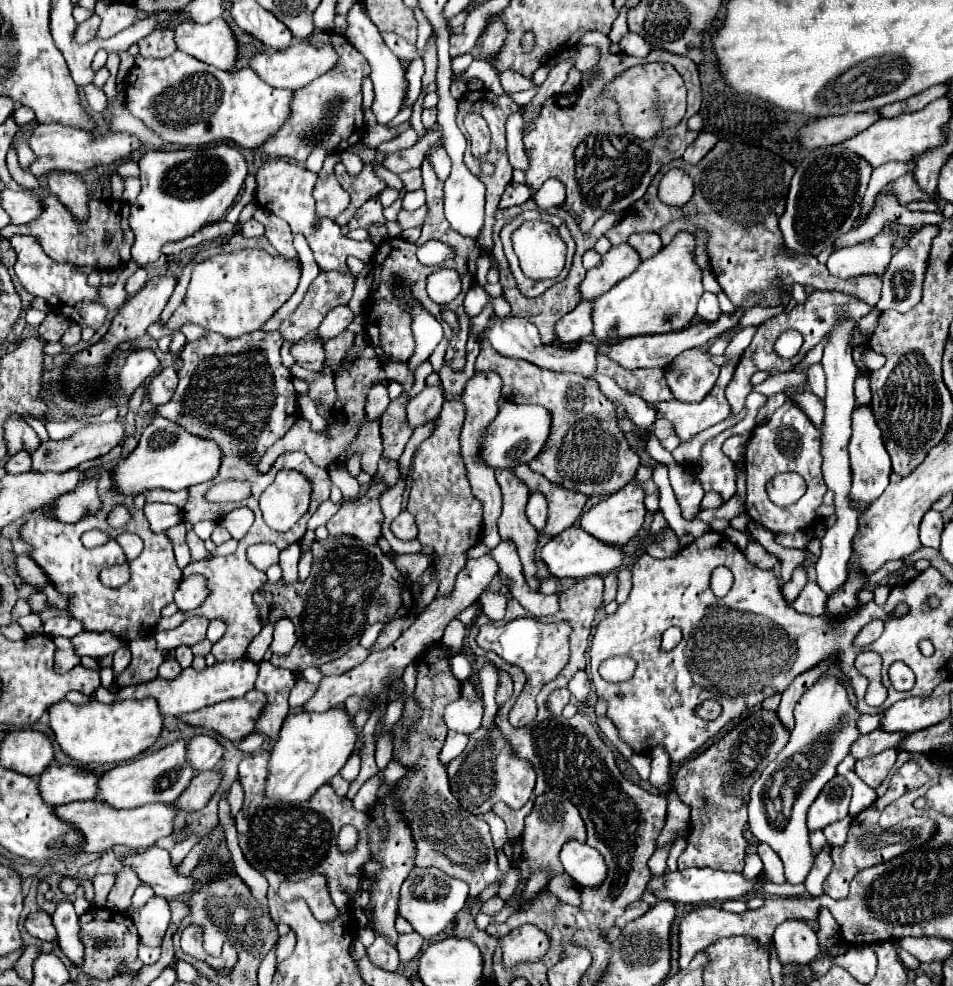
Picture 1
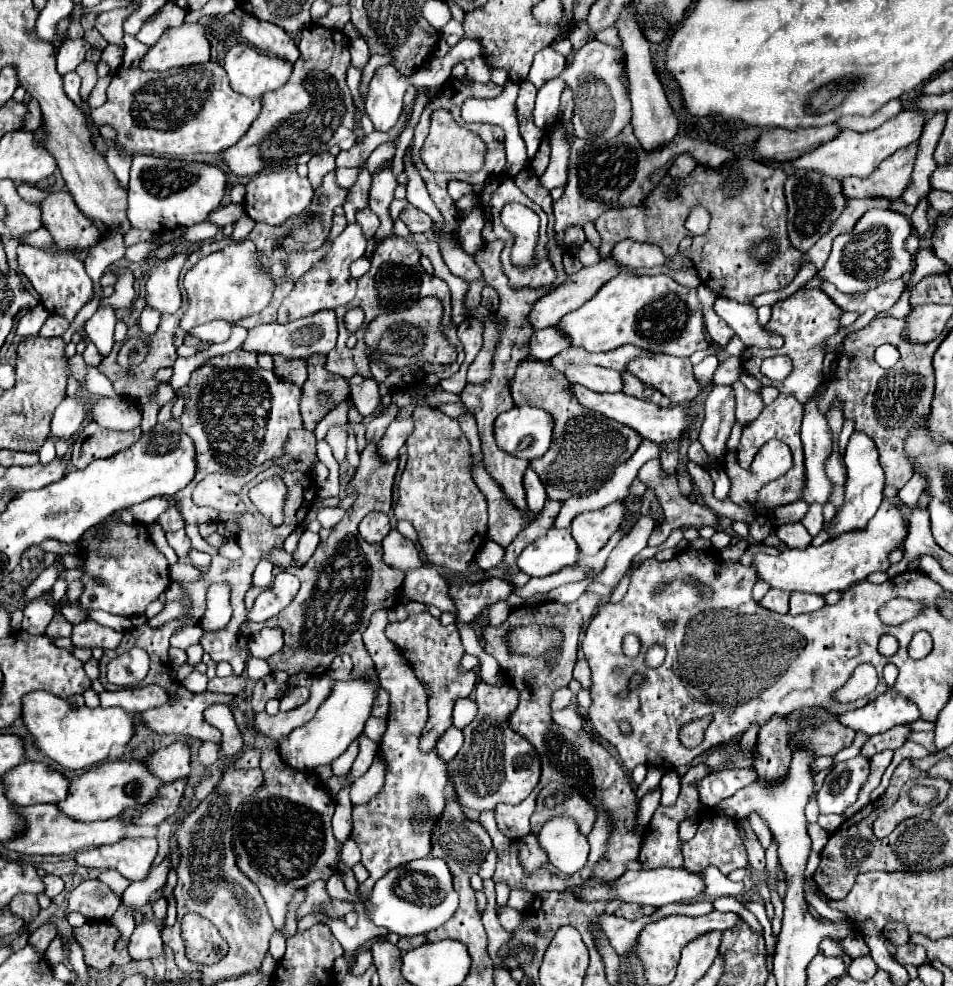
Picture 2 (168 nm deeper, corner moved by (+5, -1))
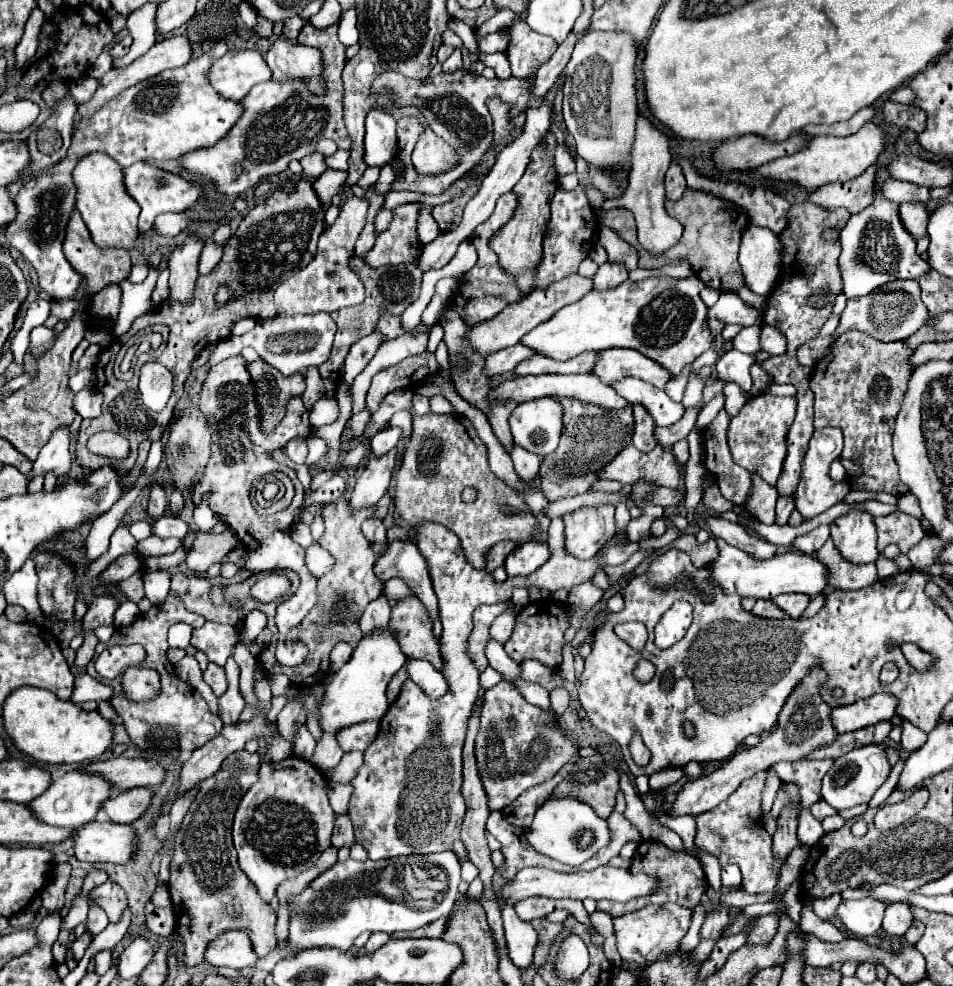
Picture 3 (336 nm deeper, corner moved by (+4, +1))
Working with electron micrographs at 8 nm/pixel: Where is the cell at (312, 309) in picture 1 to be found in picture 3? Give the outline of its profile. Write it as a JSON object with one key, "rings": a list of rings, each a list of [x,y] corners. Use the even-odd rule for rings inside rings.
{"rings":[[[348,196],[340,206],[338,220],[324,230],[318,240],[318,250],[314,260],[302,268],[298,274],[290,276],[282,284],[278,284],[274,292],[274,304],[280,316],[292,314],[312,314],[312,312],[334,312],[344,306],[356,306],[364,302],[364,284],[362,280],[350,270],[348,262],[354,256],[356,240],[362,234],[366,224],[366,210],[368,202],[364,198]]]}

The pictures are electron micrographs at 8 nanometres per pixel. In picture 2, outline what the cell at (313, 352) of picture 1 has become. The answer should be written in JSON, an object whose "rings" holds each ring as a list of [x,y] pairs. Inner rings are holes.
{"rings":[[[273,358],[273,372],[279,380],[303,386],[307,380],[307,366],[305,362],[285,362],[285,358]]]}

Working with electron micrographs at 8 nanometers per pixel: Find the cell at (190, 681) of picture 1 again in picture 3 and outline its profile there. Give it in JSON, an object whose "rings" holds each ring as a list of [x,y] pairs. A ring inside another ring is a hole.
{"rings":[[[82,674],[76,678],[74,682],[74,694],[72,694],[72,702],[80,704],[80,702],[86,702],[86,700],[110,700],[110,696],[114,696],[114,690],[108,686],[108,684],[102,684],[98,680],[94,680],[92,676],[88,674]]]}

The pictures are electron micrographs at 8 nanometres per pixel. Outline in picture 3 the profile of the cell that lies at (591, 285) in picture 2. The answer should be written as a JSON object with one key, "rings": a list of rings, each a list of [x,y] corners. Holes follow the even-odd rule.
{"rings":[[[574,274],[574,276],[566,276],[566,280],[558,280],[554,284],[550,284],[550,288],[542,288],[542,290],[534,290],[530,296],[526,296],[524,300],[520,300],[518,304],[508,304],[498,316],[494,316],[492,320],[486,320],[486,322],[480,322],[476,324],[470,332],[468,332],[468,338],[472,342],[472,346],[482,354],[482,356],[488,356],[488,354],[494,354],[502,348],[508,348],[508,346],[514,346],[522,340],[522,336],[530,330],[534,330],[538,324],[550,320],[560,308],[572,304],[572,302],[578,302],[584,294],[588,294],[592,290],[592,280],[590,278],[584,278],[580,274]]]}

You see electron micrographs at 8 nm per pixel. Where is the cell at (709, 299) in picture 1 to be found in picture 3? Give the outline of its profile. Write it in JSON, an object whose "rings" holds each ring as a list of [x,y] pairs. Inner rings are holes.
{"rings":[[[748,326],[748,328],[742,328],[730,342],[732,342],[732,346],[734,346],[736,350],[740,350],[740,352],[756,354],[756,352],[760,352],[758,332],[760,332],[760,326]]]}

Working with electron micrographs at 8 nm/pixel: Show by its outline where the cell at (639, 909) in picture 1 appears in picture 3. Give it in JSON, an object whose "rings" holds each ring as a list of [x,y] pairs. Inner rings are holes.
{"rings":[[[644,840],[636,848],[636,854],[638,856],[632,858],[630,872],[644,872],[656,876],[660,880],[658,892],[648,896],[648,898],[638,898],[638,900],[623,904],[622,902],[606,902],[606,900],[602,900],[602,902],[598,902],[598,910],[604,910],[612,918],[618,918],[618,916],[624,916],[628,912],[640,910],[646,904],[654,904],[654,902],[656,902],[656,905],[674,902],[686,908],[694,908],[700,902],[702,894],[704,894],[704,888],[706,888],[706,874],[704,874],[702,866],[696,858],[688,856],[686,852],[672,852],[670,848],[666,848],[658,840]]]}

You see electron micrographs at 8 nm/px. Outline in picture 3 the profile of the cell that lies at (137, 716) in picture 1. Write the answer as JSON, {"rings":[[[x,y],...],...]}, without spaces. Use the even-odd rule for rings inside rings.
{"rings":[[[22,686],[6,698],[4,712],[2,712],[2,724],[22,754],[38,762],[46,762],[46,764],[90,762],[98,758],[100,754],[104,754],[110,748],[112,738],[114,738],[114,724],[106,720],[104,716],[100,716],[98,710],[92,710],[92,712],[82,710],[78,704],[70,700],[60,700],[52,692],[46,692],[44,688],[34,688],[34,686]]]}

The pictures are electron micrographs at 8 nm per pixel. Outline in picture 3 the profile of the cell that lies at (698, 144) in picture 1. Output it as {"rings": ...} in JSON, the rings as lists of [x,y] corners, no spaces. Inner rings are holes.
{"rings":[[[672,164],[666,172],[666,198],[678,200],[686,190],[686,180],[682,174],[682,168],[678,164]]]}

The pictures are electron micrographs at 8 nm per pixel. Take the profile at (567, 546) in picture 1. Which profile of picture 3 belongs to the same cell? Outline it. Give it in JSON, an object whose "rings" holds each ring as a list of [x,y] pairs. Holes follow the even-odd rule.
{"rings":[[[530,540],[520,544],[510,552],[506,558],[506,572],[508,576],[528,576],[538,570],[550,558],[550,546],[542,540]]]}

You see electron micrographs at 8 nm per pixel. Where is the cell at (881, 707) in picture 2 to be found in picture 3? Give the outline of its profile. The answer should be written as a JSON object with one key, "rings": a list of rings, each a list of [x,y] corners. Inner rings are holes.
{"rings":[[[882,692],[866,700],[858,700],[858,704],[838,706],[832,710],[830,718],[834,728],[840,734],[846,734],[858,728],[868,728],[870,724],[878,724],[882,720],[892,720],[896,708],[898,708],[898,698]]]}

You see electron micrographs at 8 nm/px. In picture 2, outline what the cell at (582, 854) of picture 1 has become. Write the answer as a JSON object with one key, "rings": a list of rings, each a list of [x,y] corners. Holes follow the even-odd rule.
{"rings":[[[569,816],[547,820],[539,830],[537,840],[547,852],[549,862],[565,874],[575,874],[587,862],[589,842],[583,834],[579,834],[577,822]]]}

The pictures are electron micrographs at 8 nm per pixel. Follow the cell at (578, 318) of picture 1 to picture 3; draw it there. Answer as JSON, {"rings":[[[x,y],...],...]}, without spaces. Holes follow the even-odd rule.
{"rings":[[[514,344],[510,348],[504,348],[502,352],[494,352],[494,356],[486,358],[486,368],[484,372],[488,376],[500,376],[504,372],[514,370],[522,360],[528,360],[530,356],[534,356],[536,352],[530,352],[530,348],[526,348],[524,344]]]}

